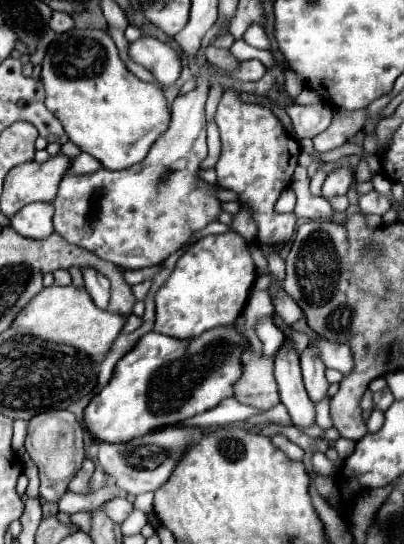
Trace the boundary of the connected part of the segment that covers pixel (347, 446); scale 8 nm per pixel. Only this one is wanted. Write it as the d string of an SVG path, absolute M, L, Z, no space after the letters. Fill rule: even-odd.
M337 439L337 441L335 441L335 449L337 449L337 453L339 453L339 459L345 461L345 459L353 453L355 441L351 441L351 439Z

